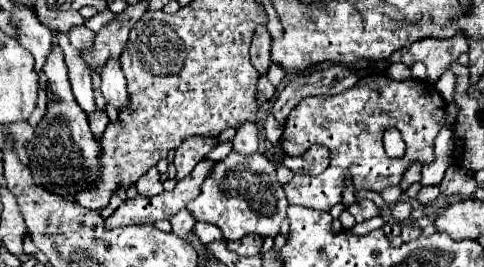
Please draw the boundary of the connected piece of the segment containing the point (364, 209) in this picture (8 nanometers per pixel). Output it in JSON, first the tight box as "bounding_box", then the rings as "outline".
{"bounding_box":[349,200,379,222],"outline":[[[355,200],[355,202],[349,206],[349,212],[353,214],[353,218],[355,218],[357,222],[367,220],[367,218],[373,218],[373,216],[379,216],[379,208],[377,208],[371,200]]]}

